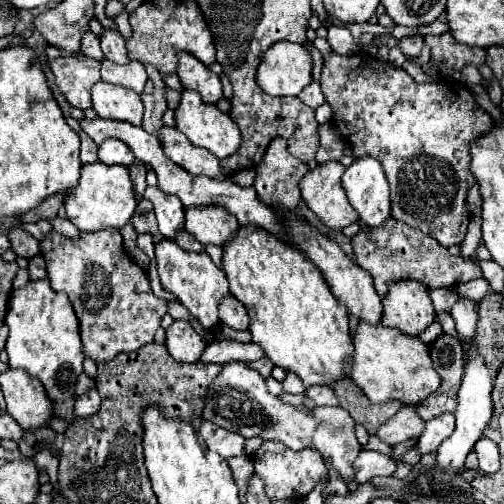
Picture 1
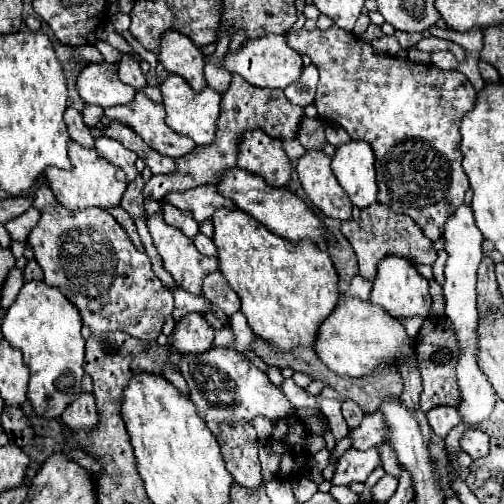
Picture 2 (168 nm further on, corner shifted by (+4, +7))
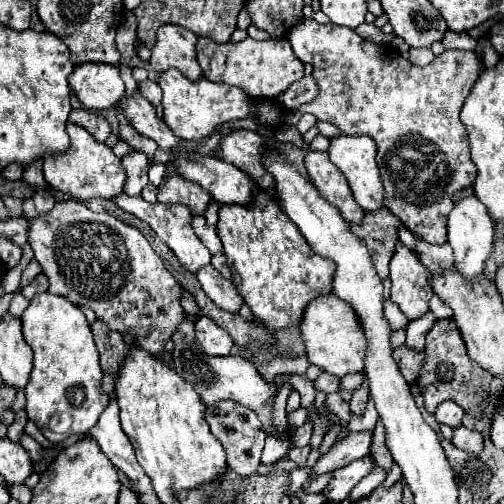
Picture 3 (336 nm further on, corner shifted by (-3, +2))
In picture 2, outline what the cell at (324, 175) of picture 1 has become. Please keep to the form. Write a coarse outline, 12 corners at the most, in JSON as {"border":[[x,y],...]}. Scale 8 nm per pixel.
{"border":[[307,151],[297,175],[327,217],[351,219],[351,201],[331,171],[331,157]]}

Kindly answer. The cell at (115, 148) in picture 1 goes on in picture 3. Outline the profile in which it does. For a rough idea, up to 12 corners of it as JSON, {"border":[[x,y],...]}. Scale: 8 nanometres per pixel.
{"border":[[144,152],[122,158],[126,170],[124,192],[140,196],[148,184],[148,158]]}

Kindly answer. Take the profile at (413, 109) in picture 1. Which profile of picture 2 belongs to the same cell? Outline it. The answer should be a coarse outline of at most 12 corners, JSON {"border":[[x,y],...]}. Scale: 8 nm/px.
{"border":[[289,31],[319,117],[367,141],[377,199],[431,241],[463,203],[459,71]]}

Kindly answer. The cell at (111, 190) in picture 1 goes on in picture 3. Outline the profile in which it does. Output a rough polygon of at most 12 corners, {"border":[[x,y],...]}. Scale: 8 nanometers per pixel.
{"border":[[68,122],[70,148],[44,158],[48,186],[90,200],[122,194],[112,148]]}

